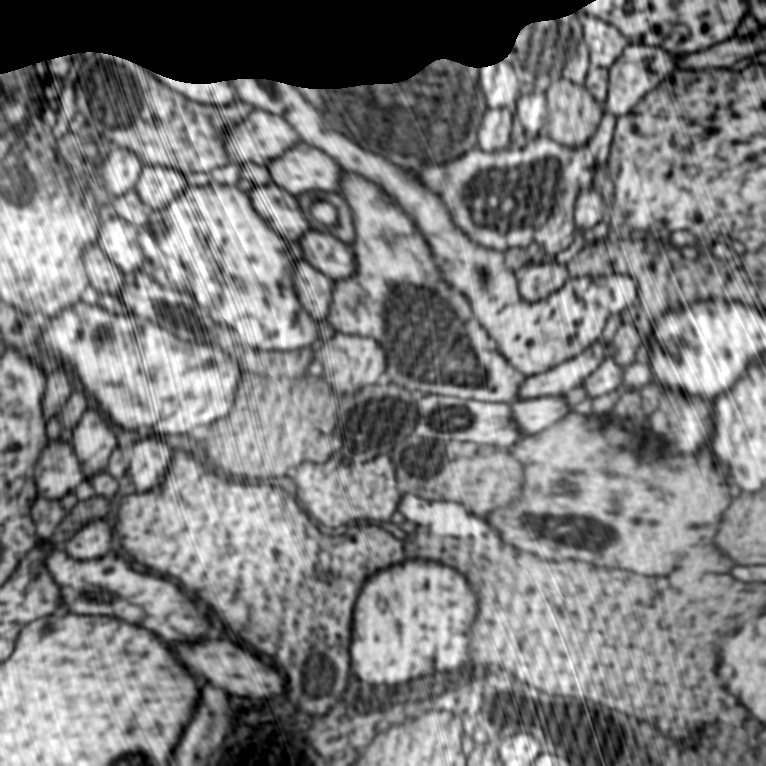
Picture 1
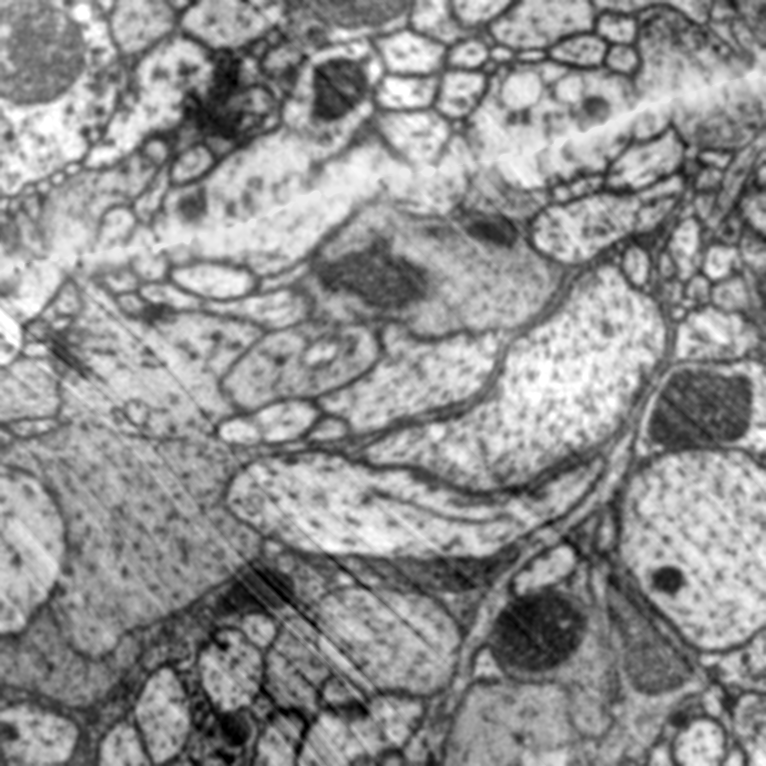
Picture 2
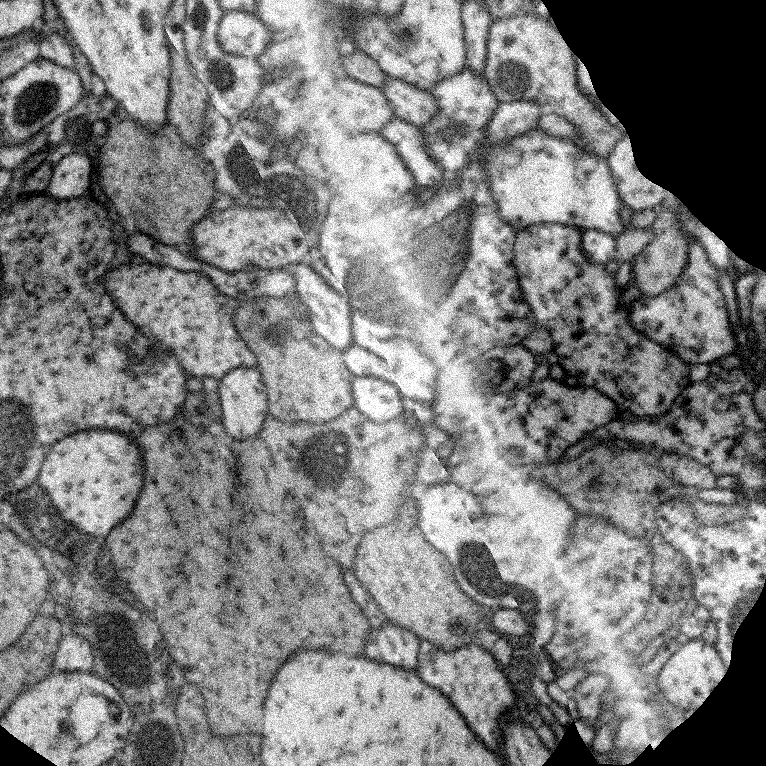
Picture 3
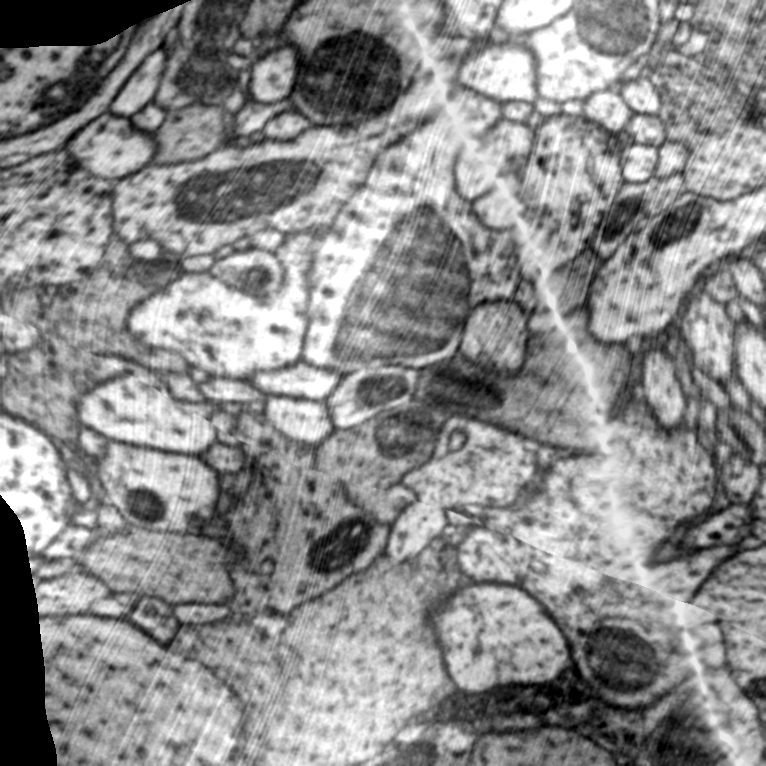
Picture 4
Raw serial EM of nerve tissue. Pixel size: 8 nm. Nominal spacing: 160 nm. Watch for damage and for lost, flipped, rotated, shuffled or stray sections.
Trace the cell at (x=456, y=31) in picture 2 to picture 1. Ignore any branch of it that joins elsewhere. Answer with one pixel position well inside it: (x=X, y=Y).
(x=261, y=137)

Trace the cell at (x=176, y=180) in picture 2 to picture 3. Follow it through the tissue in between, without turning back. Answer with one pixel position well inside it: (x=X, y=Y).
(x=499, y=369)

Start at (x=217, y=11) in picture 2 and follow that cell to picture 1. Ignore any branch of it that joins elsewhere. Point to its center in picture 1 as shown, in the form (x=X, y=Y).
(x=495, y=129)

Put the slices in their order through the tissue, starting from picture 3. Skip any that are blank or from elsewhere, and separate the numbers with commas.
3, 4, 1, 2

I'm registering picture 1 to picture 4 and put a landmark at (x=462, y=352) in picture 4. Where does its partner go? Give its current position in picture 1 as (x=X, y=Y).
(x=368, y=393)

